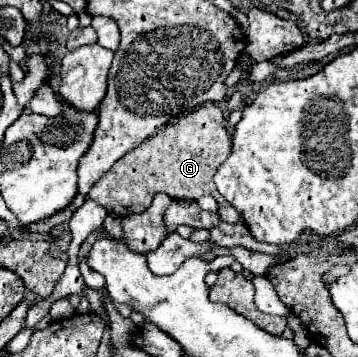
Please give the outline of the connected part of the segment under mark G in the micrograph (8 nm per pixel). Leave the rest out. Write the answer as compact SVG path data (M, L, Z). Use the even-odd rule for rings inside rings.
M204 103L186 117L174 119L164 125L158 135L148 139L132 153L126 153L104 173L100 181L96 181L87 196L108 209L108 213L114 213L116 217L126 217L144 211L152 203L156 193L166 193L172 199L188 201L196 201L202 195L212 195L218 201L220 217L228 223L238 223L240 213L224 197L220 197L212 181L218 167L228 159L230 149L232 135L226 129L222 109L214 103Z

